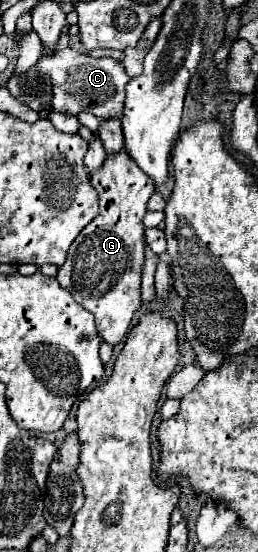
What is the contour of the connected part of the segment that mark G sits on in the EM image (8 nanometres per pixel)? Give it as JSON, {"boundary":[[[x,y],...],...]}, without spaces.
{"boundary":[[[119,150],[115,154],[107,154],[101,168],[97,168],[91,174],[91,182],[93,182],[93,188],[99,192],[99,216],[91,224],[87,224],[85,230],[81,230],[81,234],[71,244],[65,264],[59,268],[59,284],[63,288],[67,288],[79,304],[83,304],[89,312],[93,312],[99,336],[105,342],[109,342],[111,346],[115,346],[129,332],[131,318],[133,318],[135,310],[141,306],[139,286],[141,286],[141,266],[143,266],[145,240],[155,254],[161,254],[161,252],[165,252],[165,234],[163,234],[163,230],[147,228],[145,238],[143,238],[143,222],[141,220],[147,212],[147,202],[155,192],[155,184],[151,178],[147,178],[145,172],[139,172],[139,166],[131,160],[131,156],[125,150]]]}

